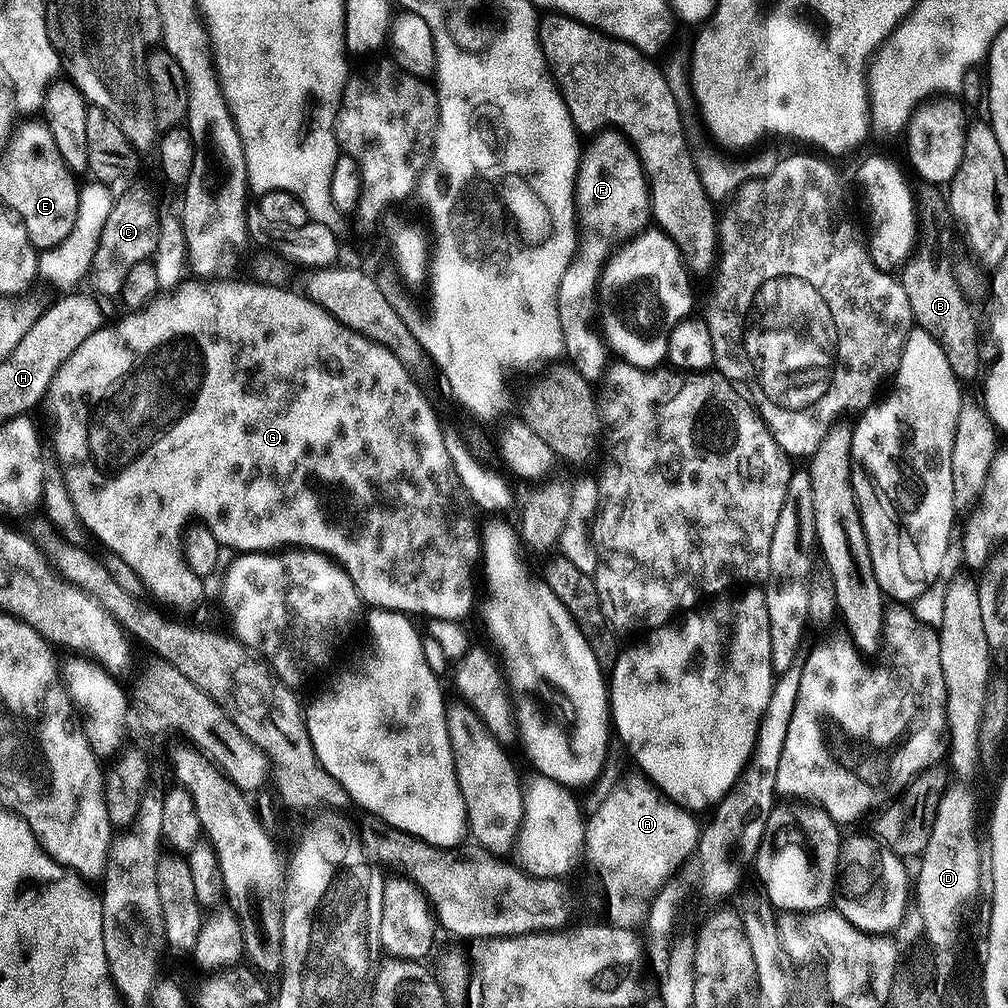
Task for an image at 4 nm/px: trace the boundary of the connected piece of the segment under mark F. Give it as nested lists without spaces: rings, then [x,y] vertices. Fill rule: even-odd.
[[[605,130],[595,135],[592,145],[587,145],[580,157],[580,169],[576,175],[576,215],[579,223],[579,248],[566,274],[562,276],[562,286],[558,288],[558,322],[562,322],[562,338],[564,339],[564,356],[567,363],[582,374],[590,382],[596,382],[607,373],[610,367],[610,347],[603,331],[596,328],[596,287],[601,287],[606,265],[613,252],[645,231],[650,224],[648,207],[648,180],[640,167],[640,160],[633,151],[632,145],[624,136],[615,130]]]

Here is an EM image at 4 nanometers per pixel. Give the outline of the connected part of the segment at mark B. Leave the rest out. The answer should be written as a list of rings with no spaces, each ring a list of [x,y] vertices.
[[[924,186],[921,187],[921,192],[919,189],[918,192],[918,210],[920,213],[920,220],[922,223],[922,243],[919,245],[918,251],[909,259],[906,267],[903,267],[898,274],[898,279],[900,281],[900,285],[902,286],[902,290],[906,290],[906,298],[910,298],[910,310],[912,311],[912,318],[913,321],[919,327],[924,328],[927,330],[928,333],[933,336],[933,338],[936,339],[938,342],[938,346],[942,346],[942,350],[946,354],[946,362],[950,362],[950,370],[954,370],[954,374],[956,375],[957,380],[961,382],[967,382],[967,380],[972,380],[981,375],[982,372],[982,364],[980,368],[980,332],[982,336],[982,328],[980,325],[980,328],[978,325],[976,325],[976,312],[974,309],[972,309],[972,304],[970,301],[968,301],[968,296],[966,293],[964,293],[964,288],[962,285],[960,285],[960,280],[958,277],[956,277],[956,268],[954,265],[952,265],[952,236],[954,240],[954,232],[953,232],[953,218],[952,213],[948,210],[948,198],[947,195],[939,187],[936,186]]]

